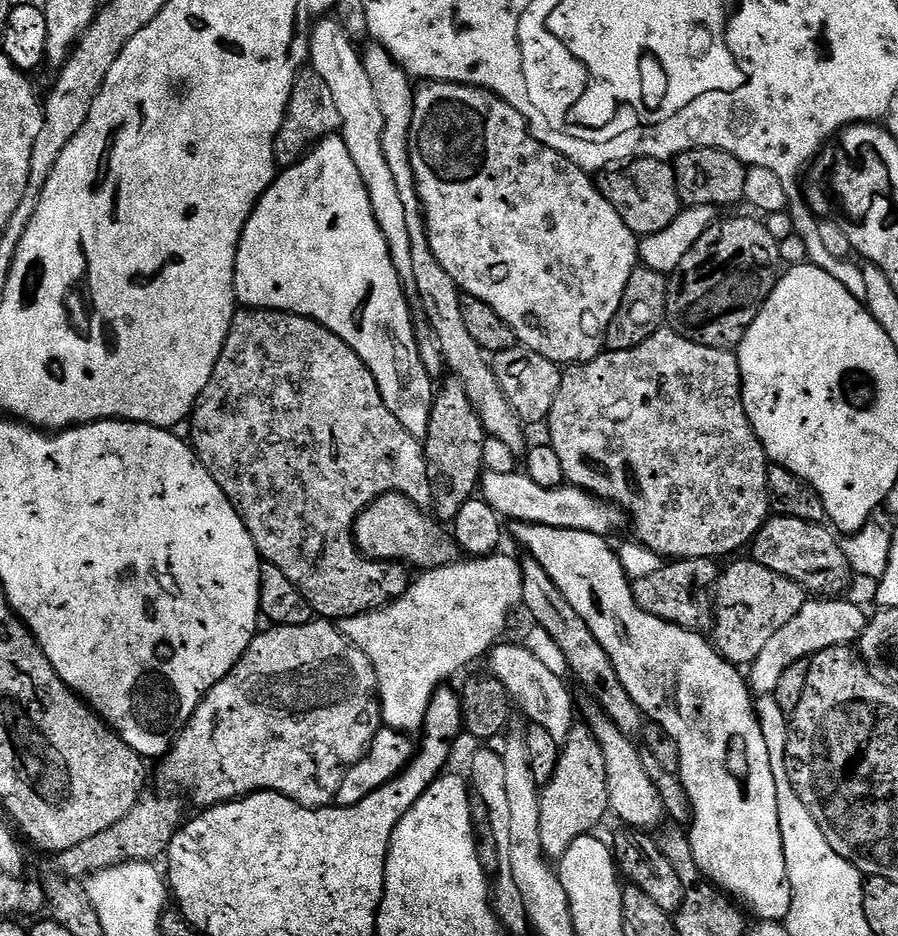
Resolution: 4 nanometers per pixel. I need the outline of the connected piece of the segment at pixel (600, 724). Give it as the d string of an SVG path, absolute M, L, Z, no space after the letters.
M594 704L590 706L586 712L588 720L586 724L602 746L603 757L606 758L609 809L624 823L636 827L633 829L648 830L644 828L656 827L659 829L665 823L663 820L666 820L664 803L654 782L646 772L641 749L636 748L637 743L621 732L600 707Z

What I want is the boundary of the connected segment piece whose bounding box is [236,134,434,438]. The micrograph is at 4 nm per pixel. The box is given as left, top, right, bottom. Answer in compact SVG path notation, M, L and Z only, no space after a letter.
M343 135L324 137L301 159L299 164L285 167L272 181L264 197L257 202L251 218L248 219L244 227L236 255L236 298L245 309L262 308L273 312L293 312L299 316L310 318L314 322L326 326L326 330L338 334L338 338L342 338L342 342L346 342L346 346L350 346L350 350L354 350L354 354L358 354L358 358L362 358L362 362L366 362L370 374L374 374L374 382L378 382L378 390L382 394L386 406L390 406L390 414L394 414L394 418L398 418L398 422L402 422L402 426L406 426L406 430L410 430L410 434L414 434L418 438L428 435L434 399L434 391L432 392L434 380L428 375L426 366L422 364L420 343L416 340L416 320L414 315L412 316L411 306L408 305L409 293L405 292L398 270L390 258L386 238L382 234L382 230L374 218L374 210L370 206L370 194L366 194L362 174L346 146Z

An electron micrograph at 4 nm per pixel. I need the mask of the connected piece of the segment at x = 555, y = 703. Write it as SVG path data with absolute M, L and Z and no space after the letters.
M497 643L487 657L488 664L492 667L489 668L491 675L497 676L502 686L506 686L506 690L519 707L520 704L524 707L524 712L532 724L542 726L542 730L550 730L550 734L554 734L554 738L558 741L567 741L572 733L574 721L572 721L572 696L564 685L565 677L554 674L548 666L544 666L523 643L504 643Z

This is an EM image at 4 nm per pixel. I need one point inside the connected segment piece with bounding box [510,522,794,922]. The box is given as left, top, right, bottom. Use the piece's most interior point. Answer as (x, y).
(682, 684)

